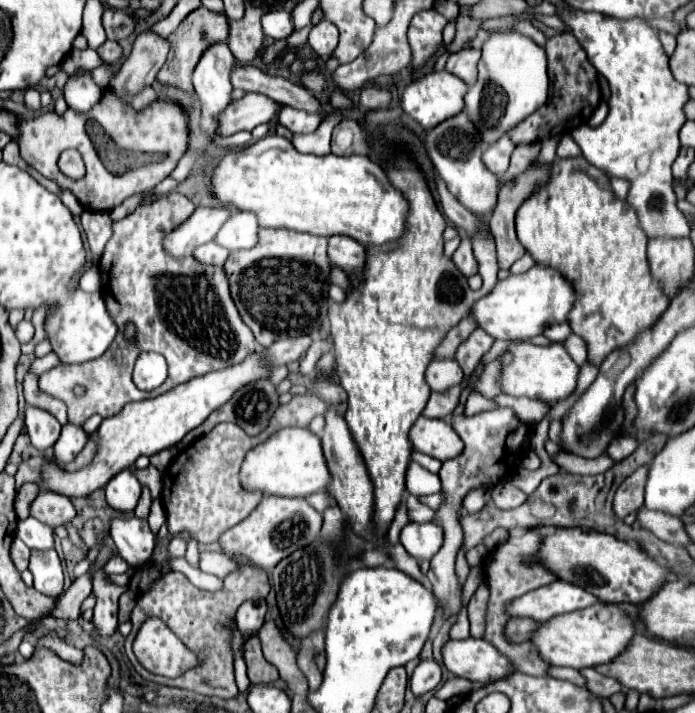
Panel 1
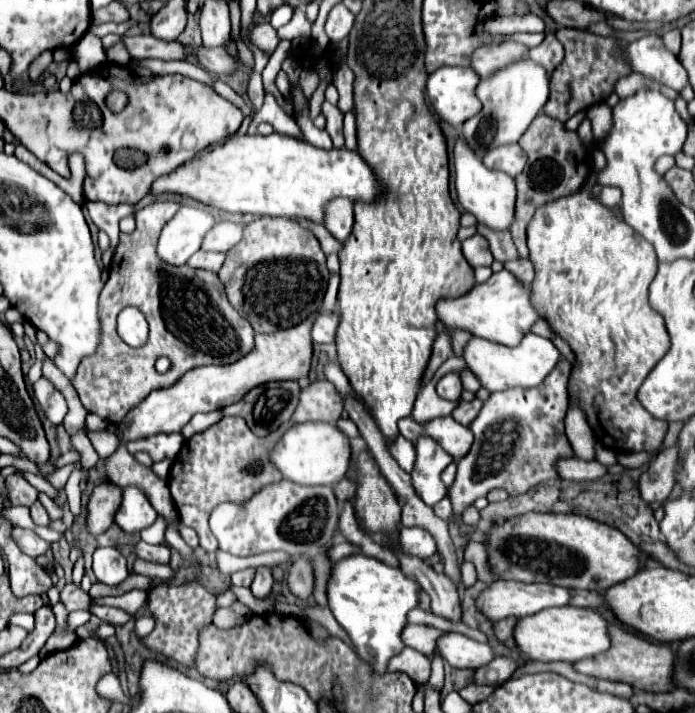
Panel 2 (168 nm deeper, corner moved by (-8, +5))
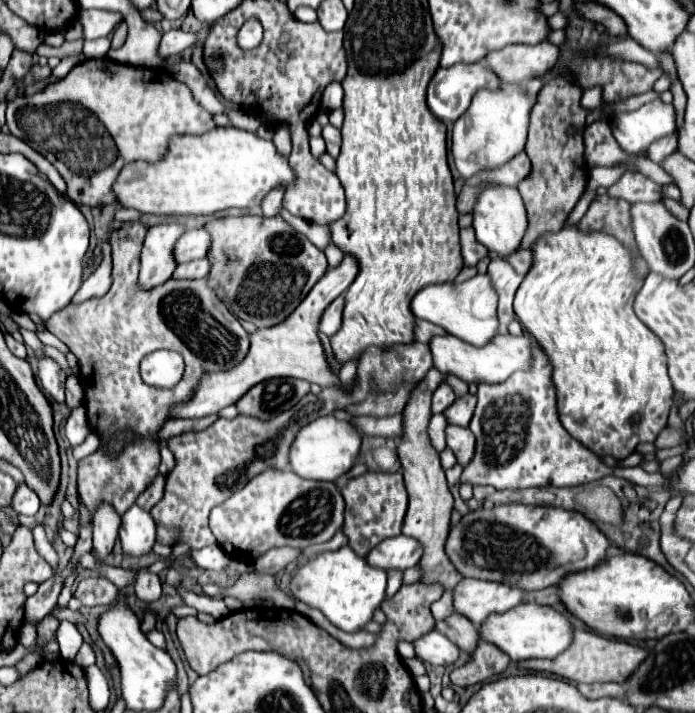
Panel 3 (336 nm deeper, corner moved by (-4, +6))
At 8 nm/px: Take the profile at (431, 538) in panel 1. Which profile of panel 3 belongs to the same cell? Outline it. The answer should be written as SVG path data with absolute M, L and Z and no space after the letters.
M396 536L386 538L376 546L376 550L370 550L366 556L366 562L370 566L376 566L380 570L406 570L418 564L422 556L422 546L408 536Z

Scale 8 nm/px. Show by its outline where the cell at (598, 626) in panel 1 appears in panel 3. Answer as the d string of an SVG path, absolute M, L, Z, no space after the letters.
M534 602L514 606L504 614L490 614L480 624L478 634L486 642L492 642L500 650L504 650L514 662L528 660L528 658L556 658L572 642L572 626L568 618L550 606L538 606Z

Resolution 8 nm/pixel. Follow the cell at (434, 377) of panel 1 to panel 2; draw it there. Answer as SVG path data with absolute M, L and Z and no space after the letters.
M458 371L446 373L446 375L436 383L436 391L438 391L438 395L440 395L442 399L458 401L458 399L460 399L460 393L462 393L460 373L458 373Z

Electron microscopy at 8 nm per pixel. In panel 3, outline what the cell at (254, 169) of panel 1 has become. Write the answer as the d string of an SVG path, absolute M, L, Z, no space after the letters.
M216 126L212 130L208 130L208 134L190 134L190 136L180 136L180 138L172 138L172 142L168 144L168 154L164 154L164 158L160 162L130 162L128 166L124 166L124 170L120 170L114 186L112 186L112 192L116 194L116 202L124 208L136 208L136 210L142 210L142 212L148 212L148 214L170 214L170 216L180 216L180 214L214 214L214 212L220 212L220 210L226 210L226 208L252 208L252 206L260 206L262 198L276 186L286 186L290 184L290 180L294 178L294 172L290 170L288 166L288 158L278 154L274 144L268 142L268 140L262 140L258 138L256 134L252 132L246 132L246 130L240 130L240 128L234 128L234 126Z

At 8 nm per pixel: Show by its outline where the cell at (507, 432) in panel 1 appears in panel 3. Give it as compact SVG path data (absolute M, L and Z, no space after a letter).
M536 344L532 350L530 370L514 372L500 384L478 384L478 406L470 422L476 436L476 454L464 468L460 482L490 484L496 490L520 490L532 486L578 486L600 480L604 476L618 476L638 486L662 486L660 472L648 474L636 468L610 468L598 454L574 440L558 420L556 390L552 384L552 368L546 354Z

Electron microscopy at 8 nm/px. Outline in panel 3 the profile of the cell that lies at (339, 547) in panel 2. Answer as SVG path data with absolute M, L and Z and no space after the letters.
M202 548L202 550L194 550L194 552L190 552L190 554L192 554L192 560L194 560L200 568L220 572L224 566L222 566L220 556L216 556L216 552L220 552L220 550L218 550L218 548Z

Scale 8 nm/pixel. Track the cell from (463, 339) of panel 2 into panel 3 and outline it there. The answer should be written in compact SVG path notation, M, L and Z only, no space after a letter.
M416 320L414 322L414 338L416 342L428 342L436 334L446 334L442 328L426 322L426 320Z

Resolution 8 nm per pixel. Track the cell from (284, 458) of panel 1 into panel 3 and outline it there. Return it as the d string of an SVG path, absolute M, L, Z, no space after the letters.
M324 416L312 420L304 430L298 432L290 448L290 468L308 480L338 480L356 462L362 444L362 434L352 422L338 420L334 416Z

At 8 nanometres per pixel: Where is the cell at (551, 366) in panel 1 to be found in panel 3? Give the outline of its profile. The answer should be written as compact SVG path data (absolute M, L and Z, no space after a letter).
M510 334L496 336L486 346L472 346L454 336L432 336L430 350L432 350L432 364L436 370L440 370L442 374L458 376L468 384L504 382L512 372L526 370L530 366L530 340L526 336L518 336L518 338Z

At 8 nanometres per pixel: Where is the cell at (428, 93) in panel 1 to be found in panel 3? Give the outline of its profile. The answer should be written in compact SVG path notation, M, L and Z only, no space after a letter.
M484 62L468 64L468 66L456 64L450 68L438 68L428 86L428 106L438 120L456 122L470 106L470 100L476 94L476 90L482 90L482 88L496 90L496 86L500 86L500 84L502 84L500 78L496 74L492 74L492 70L488 70L488 66Z

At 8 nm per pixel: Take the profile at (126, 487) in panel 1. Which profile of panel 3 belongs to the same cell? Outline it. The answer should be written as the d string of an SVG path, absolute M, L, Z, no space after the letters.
M136 504L128 508L120 524L120 542L124 554L128 556L148 554L156 542L156 524L150 512L142 510Z

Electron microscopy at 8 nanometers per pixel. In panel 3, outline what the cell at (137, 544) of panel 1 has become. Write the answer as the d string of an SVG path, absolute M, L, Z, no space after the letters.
M140 570L140 576L134 584L134 594L138 596L138 600L142 600L144 604L156 602L160 598L160 592L162 592L162 586L158 576L150 574L148 570Z

